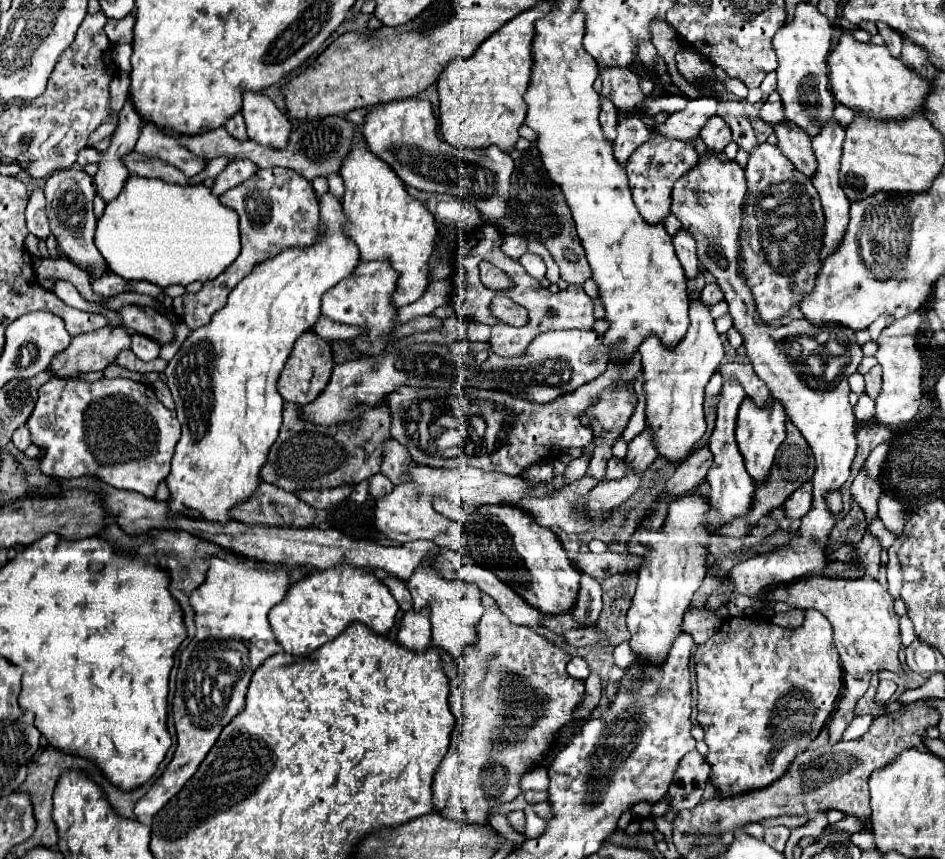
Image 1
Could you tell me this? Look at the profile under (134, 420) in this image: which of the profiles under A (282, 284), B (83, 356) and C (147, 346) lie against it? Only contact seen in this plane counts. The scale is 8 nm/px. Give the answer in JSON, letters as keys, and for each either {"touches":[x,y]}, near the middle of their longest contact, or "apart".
{"A":{"touches":[176,442]},"B":{"touches":[64,378]},"C":"apart"}

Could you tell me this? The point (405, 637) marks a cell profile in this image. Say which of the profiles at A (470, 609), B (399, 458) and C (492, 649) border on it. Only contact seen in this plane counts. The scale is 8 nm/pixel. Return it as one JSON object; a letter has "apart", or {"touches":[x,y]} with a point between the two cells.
{"A":{"touches":[429,620]},"B":"apart","C":"apart"}

